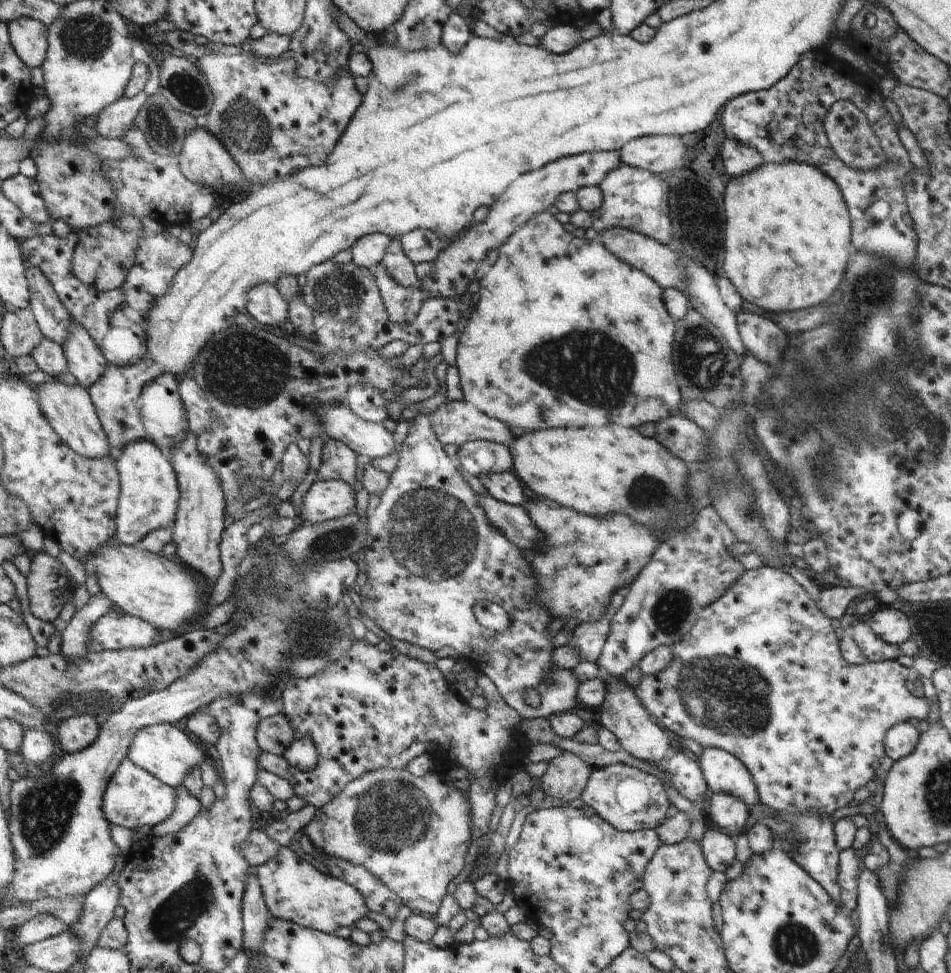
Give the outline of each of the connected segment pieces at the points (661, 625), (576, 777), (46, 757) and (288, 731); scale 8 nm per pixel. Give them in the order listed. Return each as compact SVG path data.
M711 506L699 510L687 532L663 538L649 562L627 586L625 602L611 616L611 634L595 662L599 670L611 678L621 678L633 666L637 668L639 660L657 646L679 642L697 622L697 614L741 578L743 568L725 554L725 548L733 542L737 538Z
M563 752L543 774L541 790L551 798L559 798L561 802L573 802L579 798L581 790L587 788L587 774L589 768L575 754Z
M27 728L25 730L25 744L21 748L25 762L41 766L41 764L47 764L59 752L61 752L59 742L53 740L49 732L43 732L43 728Z
M283 712L279 716L267 718L257 728L257 740L261 744L263 752L273 752L275 756L285 756L287 748L295 744L295 740L301 738L289 720L289 716Z

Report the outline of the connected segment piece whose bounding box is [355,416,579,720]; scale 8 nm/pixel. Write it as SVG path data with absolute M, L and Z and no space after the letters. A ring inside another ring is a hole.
M417 416L413 420L413 426L411 426L411 432L409 432L409 438L405 440L405 444L401 446L401 452L399 452L399 464L397 468L391 472L391 484L389 488L385 490L385 494L381 496L381 504L369 512L369 538L367 538L367 546L365 546L365 552L363 552L363 560L367 562L369 570L367 570L367 582L361 590L355 592L357 600L363 604L363 614L373 620L387 636L391 638L397 638L397 640L403 640L403 642L411 642L411 644L417 644L421 648L427 648L427 650L441 650L441 648L453 648L459 652L459 656L463 656L465 660L471 662L471 668L477 672L477 674L487 674L491 676L491 680L497 684L501 696L505 696L505 700L521 712L523 718L537 718L537 716L543 716L545 720L549 720L551 716L557 716L561 712L567 712L571 710L575 704L577 704L577 690L579 690L579 680L573 676L571 670L563 670L561 666L557 666L555 662L555 644L553 644L553 636L549 636L549 624L551 620L555 618L551 614L549 608L543 606L543 600L541 600L541 580L537 578L537 572L535 572L535 566L531 564L529 556L523 552L521 546L517 546L513 540L509 540L507 534L503 534L491 520L489 520L489 514L485 512L481 504L481 498L479 494L469 486L469 482L461 476L459 472L459 462L455 458L449 458L445 448L445 444L441 442L441 438L437 436L435 428L433 428L433 420L431 416ZM479 600L489 600L489 602L495 602L495 604L501 604L505 610L509 610L511 614L511 620L513 620L513 628L507 632L507 634L499 634L499 632L491 632L491 628L483 626L479 622L479 618L475 616L475 604ZM549 672L553 674L553 684L547 686L543 680L547 680Z

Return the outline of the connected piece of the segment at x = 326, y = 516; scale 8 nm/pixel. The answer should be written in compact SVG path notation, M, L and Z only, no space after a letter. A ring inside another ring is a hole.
M319 480L303 496L299 516L301 520L311 520L313 524L345 518L349 514L355 514L357 506L355 494L357 492L353 490L353 486L345 480L329 480L329 482Z

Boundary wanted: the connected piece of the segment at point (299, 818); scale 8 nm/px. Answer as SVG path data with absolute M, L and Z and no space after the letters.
M305 806L299 812L285 812L283 818L279 818L277 822L261 822L261 832L269 834L269 838L273 838L275 842L279 842L283 848L287 848L297 832L305 832L305 828L315 820L315 816L321 810L317 806Z

